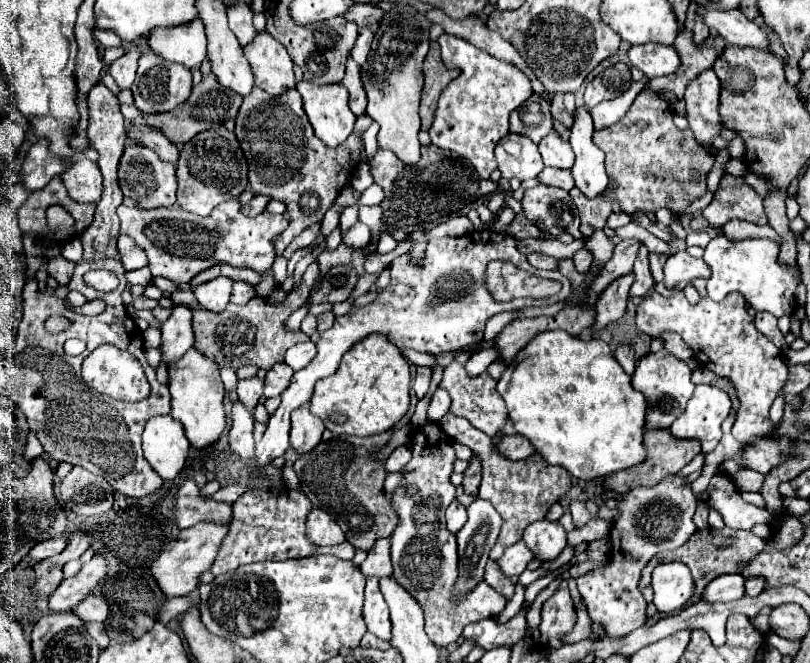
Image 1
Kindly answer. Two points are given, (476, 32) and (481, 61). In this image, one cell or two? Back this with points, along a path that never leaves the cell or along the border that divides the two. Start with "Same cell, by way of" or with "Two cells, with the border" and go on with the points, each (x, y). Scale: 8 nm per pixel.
Two cells, with the border (445, 33), (452, 34), (452, 36), (462, 40), (467, 40), (476, 48), (488, 52), (488, 54), (495, 56), (498, 60), (513, 64), (520, 70)

